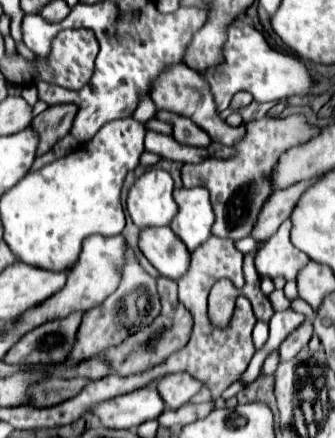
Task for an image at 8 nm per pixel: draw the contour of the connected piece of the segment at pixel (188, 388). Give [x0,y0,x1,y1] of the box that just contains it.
[158,372,202,410]

